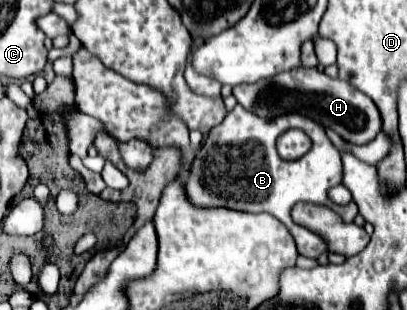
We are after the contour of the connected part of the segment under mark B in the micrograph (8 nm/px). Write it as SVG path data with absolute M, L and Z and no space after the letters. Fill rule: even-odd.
M236 105L226 119L216 125L208 137L204 139L202 147L198 149L198 157L194 157L188 175L184 177L184 191L188 201L194 207L226 207L234 211L248 211L248 213L272 213L280 219L292 233L298 245L298 253L310 259L318 259L322 253L328 253L328 243L316 241L302 241L302 227L294 225L290 219L290 209L298 201L310 201L318 205L328 205L336 211L344 223L352 223L358 209L354 203L348 205L334 205L328 199L328 189L342 181L342 161L340 151L332 145L326 131L312 123L302 115L284 115L272 121L252 115L244 107ZM288 129L302 129L312 139L312 149L298 161L282 161L276 153L276 137Z

